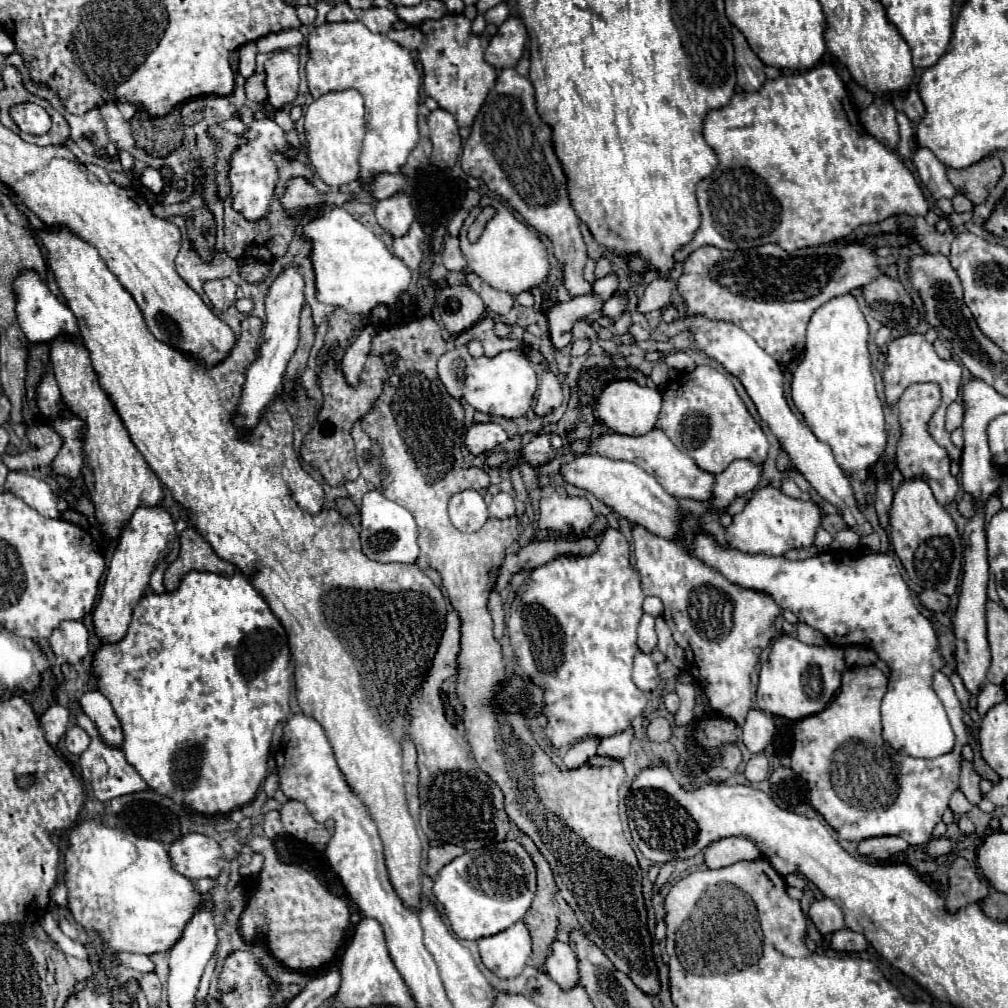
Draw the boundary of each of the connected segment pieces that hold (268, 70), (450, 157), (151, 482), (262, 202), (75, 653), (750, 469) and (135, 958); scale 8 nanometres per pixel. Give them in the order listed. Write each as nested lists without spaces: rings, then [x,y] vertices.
[[[279,50],[265,62],[265,74],[271,106],[283,108],[291,104],[299,88],[299,58],[289,50]]]
[[[433,110],[429,114],[429,130],[431,130],[431,142],[433,142],[433,152],[431,152],[431,164],[437,168],[451,168],[459,154],[461,154],[461,136],[455,124],[455,118],[447,110]]]
[[[57,338],[53,346],[53,374],[69,410],[73,410],[87,426],[85,432],[85,470],[83,480],[95,506],[97,520],[105,536],[113,538],[121,534],[123,524],[131,518],[139,506],[155,506],[163,498],[163,486],[157,474],[149,468],[143,454],[135,448],[123,426],[111,398],[103,392],[97,374],[93,370],[89,350],[71,338]]]
[[[247,106],[237,110],[237,116],[243,120],[243,124],[247,126],[247,132],[241,134],[239,138],[245,140],[245,144],[237,146],[237,150],[231,154],[231,162],[229,162],[229,184],[231,184],[231,200],[233,200],[233,210],[243,214],[245,220],[249,222],[259,222],[269,214],[269,204],[275,196],[275,188],[277,188],[277,180],[279,180],[279,170],[273,162],[273,154],[285,154],[289,160],[295,160],[297,154],[301,152],[301,146],[291,146],[285,136],[287,132],[283,128],[279,128],[273,120],[263,118],[257,120],[255,112]]]
[[[63,622],[53,630],[49,646],[59,658],[59,664],[77,664],[89,652],[89,632],[83,622]]]
[[[733,460],[725,472],[715,476],[713,504],[721,510],[739,496],[749,496],[759,484],[763,464],[751,460]]]
[[[123,952],[116,953],[121,966],[135,968],[143,973],[155,973],[155,964],[146,955],[133,954],[129,955]]]

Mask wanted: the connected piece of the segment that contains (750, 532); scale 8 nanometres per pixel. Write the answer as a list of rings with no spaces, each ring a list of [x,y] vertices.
[[[767,486],[755,490],[743,512],[733,516],[733,522],[725,530],[725,538],[731,548],[745,554],[783,556],[787,550],[813,546],[821,520],[823,510],[815,500],[795,500],[783,496],[783,492],[779,492],[777,488]]]

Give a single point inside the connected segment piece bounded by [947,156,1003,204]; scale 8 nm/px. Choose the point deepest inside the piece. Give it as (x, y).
(975, 182)

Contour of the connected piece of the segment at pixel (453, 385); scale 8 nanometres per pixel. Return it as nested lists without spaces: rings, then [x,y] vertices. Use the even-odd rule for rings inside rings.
[[[461,346],[461,348],[445,352],[439,358],[437,368],[439,368],[439,378],[443,380],[445,388],[449,390],[449,394],[453,398],[465,400],[475,410],[491,414],[491,416],[503,416],[503,418],[523,416],[531,408],[531,400],[537,390],[537,376],[533,372],[527,356],[521,354],[519,350],[507,350],[493,358],[485,358],[485,356],[471,358],[467,352],[467,346]],[[457,358],[465,360],[463,376],[459,376],[453,368],[453,362]]]

